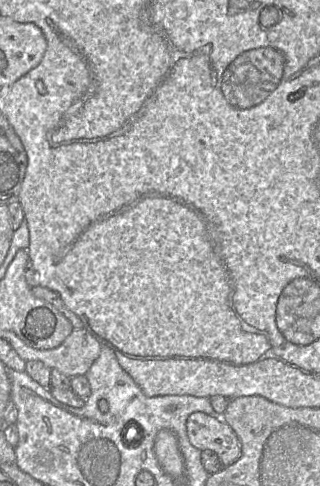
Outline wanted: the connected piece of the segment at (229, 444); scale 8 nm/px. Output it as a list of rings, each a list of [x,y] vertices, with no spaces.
[[[193,412],[187,419],[186,428],[191,445],[201,451],[215,452],[223,467],[233,464],[240,457],[240,441],[221,417]]]

